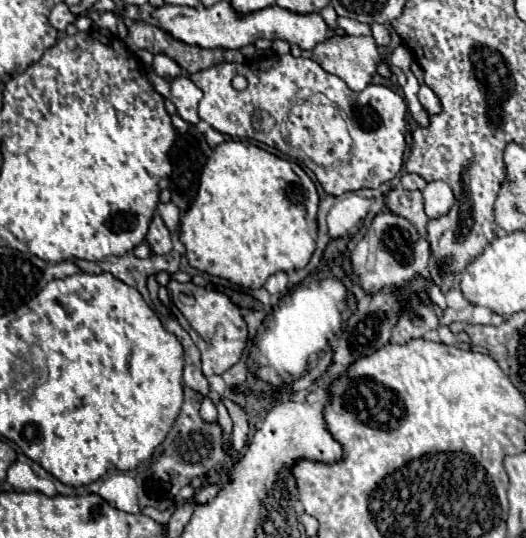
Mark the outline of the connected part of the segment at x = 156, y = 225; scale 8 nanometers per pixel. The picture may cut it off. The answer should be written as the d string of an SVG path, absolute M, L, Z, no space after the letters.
M158 214L150 222L150 230L146 234L146 244L150 246L152 254L168 254L172 250L172 236Z

